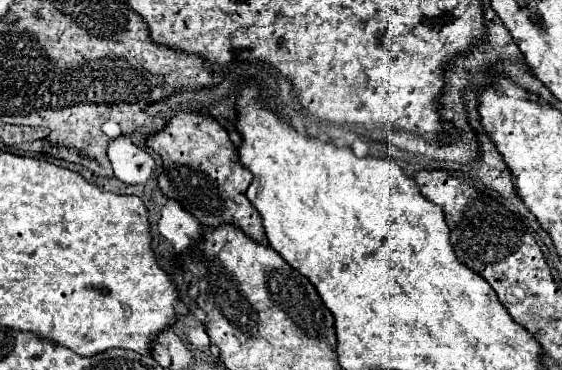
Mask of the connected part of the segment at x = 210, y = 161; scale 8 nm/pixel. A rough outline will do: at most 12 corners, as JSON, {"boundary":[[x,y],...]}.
{"boundary":[[214,117],[146,137],[162,193],[202,227],[264,241],[252,175]]}

